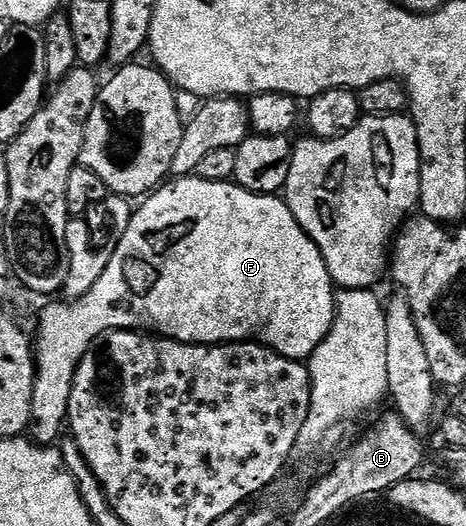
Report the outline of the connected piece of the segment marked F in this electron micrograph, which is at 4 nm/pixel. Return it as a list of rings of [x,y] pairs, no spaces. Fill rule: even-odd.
[[[177,177],[172,181],[166,182],[164,185],[157,188],[144,200],[145,203],[140,208],[139,206],[134,210],[131,221],[127,225],[127,233],[123,233],[123,237],[119,241],[119,245],[115,249],[115,253],[111,257],[111,261],[107,265],[107,269],[103,269],[103,277],[99,277],[99,281],[95,281],[91,285],[91,289],[81,299],[71,299],[68,301],[60,301],[61,303],[53,303],[57,301],[49,301],[45,308],[41,311],[41,324],[37,327],[37,339],[35,335],[35,378],[33,380],[33,422],[31,424],[31,438],[34,443],[40,443],[42,445],[53,445],[62,438],[61,430],[64,432],[67,427],[67,420],[69,417],[69,402],[71,401],[71,389],[73,388],[73,382],[75,381],[75,373],[77,367],[83,361],[83,357],[87,353],[89,346],[93,344],[97,338],[103,333],[108,331],[135,331],[138,330],[142,333],[156,333],[166,339],[177,339],[180,343],[244,343],[246,341],[256,340],[258,337],[260,342],[264,343],[266,347],[270,347],[273,351],[278,351],[284,359],[292,359],[294,361],[308,360],[309,356],[315,353],[315,349],[323,341],[323,337],[327,337],[327,333],[331,329],[333,324],[333,317],[337,309],[337,300],[335,298],[335,284],[333,278],[329,275],[327,265],[323,261],[323,253],[319,253],[319,249],[315,245],[315,241],[309,234],[303,230],[299,225],[299,221],[295,221],[295,217],[291,213],[291,209],[286,205],[284,198],[277,195],[256,195],[251,193],[247,189],[238,187],[236,182],[230,181],[228,183],[216,183],[215,181],[203,181],[196,177]]]

